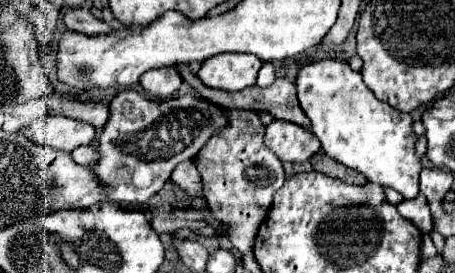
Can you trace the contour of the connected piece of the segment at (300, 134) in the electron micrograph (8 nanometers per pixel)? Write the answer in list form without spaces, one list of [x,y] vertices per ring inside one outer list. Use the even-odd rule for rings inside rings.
[[[278,119],[266,125],[264,143],[274,155],[278,155],[280,161],[290,163],[304,163],[320,149],[318,139],[314,139],[310,131],[306,131],[296,123]]]

